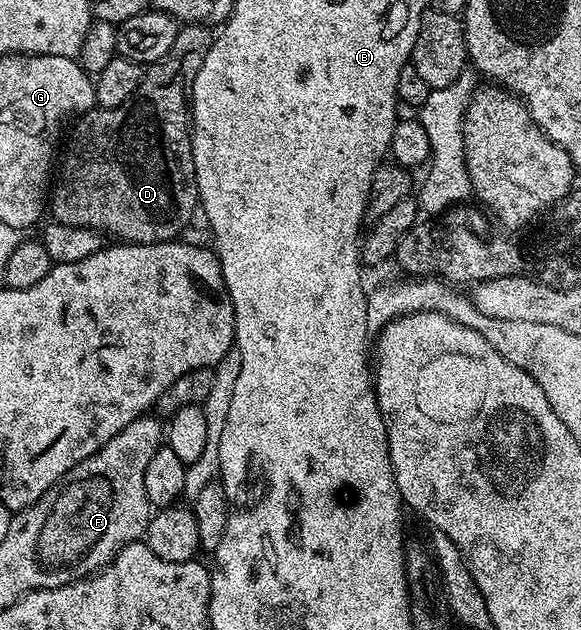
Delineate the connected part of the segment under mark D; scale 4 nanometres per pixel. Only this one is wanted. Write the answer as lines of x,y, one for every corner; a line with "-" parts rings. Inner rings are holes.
181,26
170,53
143,68
138,89
134,89
132,96
122,101
122,105
93,109
75,120
76,128
72,131
64,164
61,167
59,164
58,178
50,191
50,215
52,211
51,218
55,222
93,227
98,232
117,235
117,240
129,243
167,243
183,236
180,234
184,226
198,211
190,92
198,69
202,69
202,61
206,61
213,38
213,32
207,26

